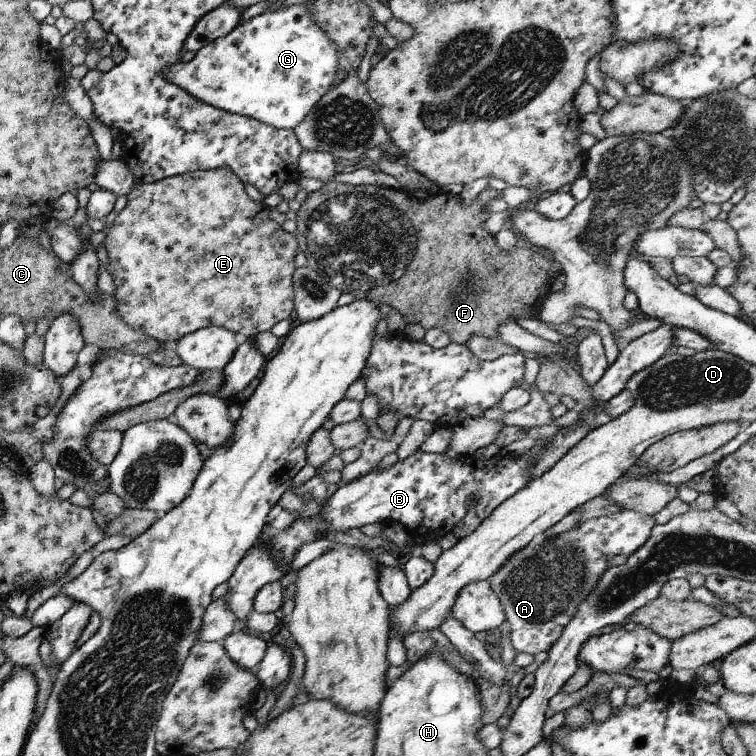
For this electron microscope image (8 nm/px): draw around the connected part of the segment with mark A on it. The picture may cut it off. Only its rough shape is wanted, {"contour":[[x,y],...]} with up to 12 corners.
{"contour":[[623,509],[536,535],[493,572],[515,652],[549,650],[609,568],[645,544]]}

